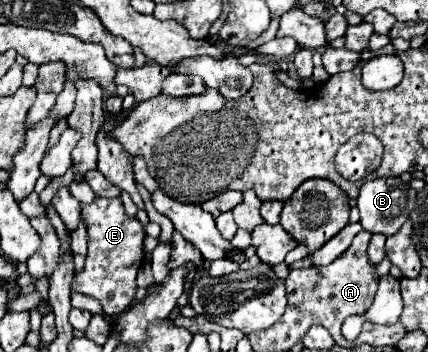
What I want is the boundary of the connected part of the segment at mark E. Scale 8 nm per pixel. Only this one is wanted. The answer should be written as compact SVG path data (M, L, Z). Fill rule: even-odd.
M95 198L93 204L83 204L81 212L87 220L89 250L83 270L79 270L71 282L71 290L97 298L107 316L117 316L131 306L137 292L135 278L145 256L143 226L137 218L125 214L121 198Z

